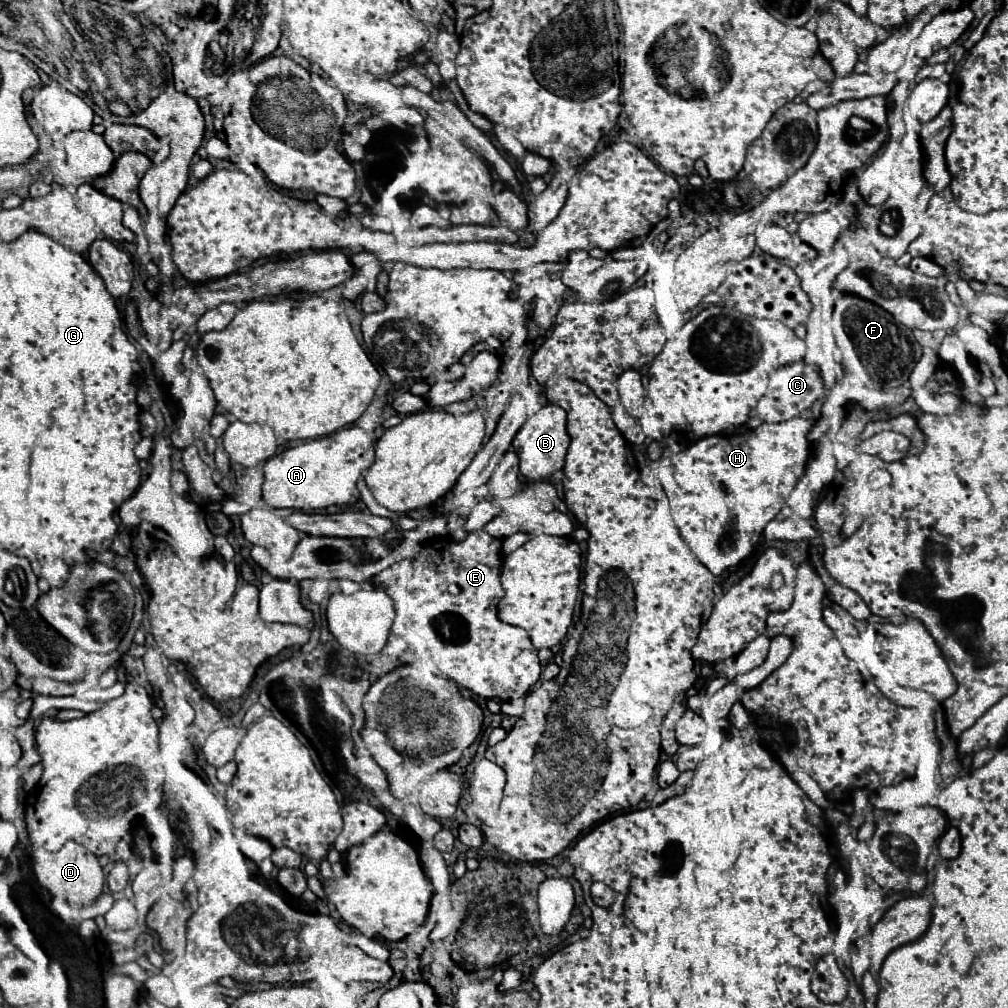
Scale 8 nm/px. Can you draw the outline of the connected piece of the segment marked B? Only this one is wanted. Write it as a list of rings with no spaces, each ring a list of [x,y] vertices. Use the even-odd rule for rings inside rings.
[[[546,403],[538,413],[526,419],[512,441],[513,450],[520,455],[520,473],[528,481],[537,481],[550,477],[564,467],[564,455],[568,449],[566,433],[566,411],[558,405]]]

